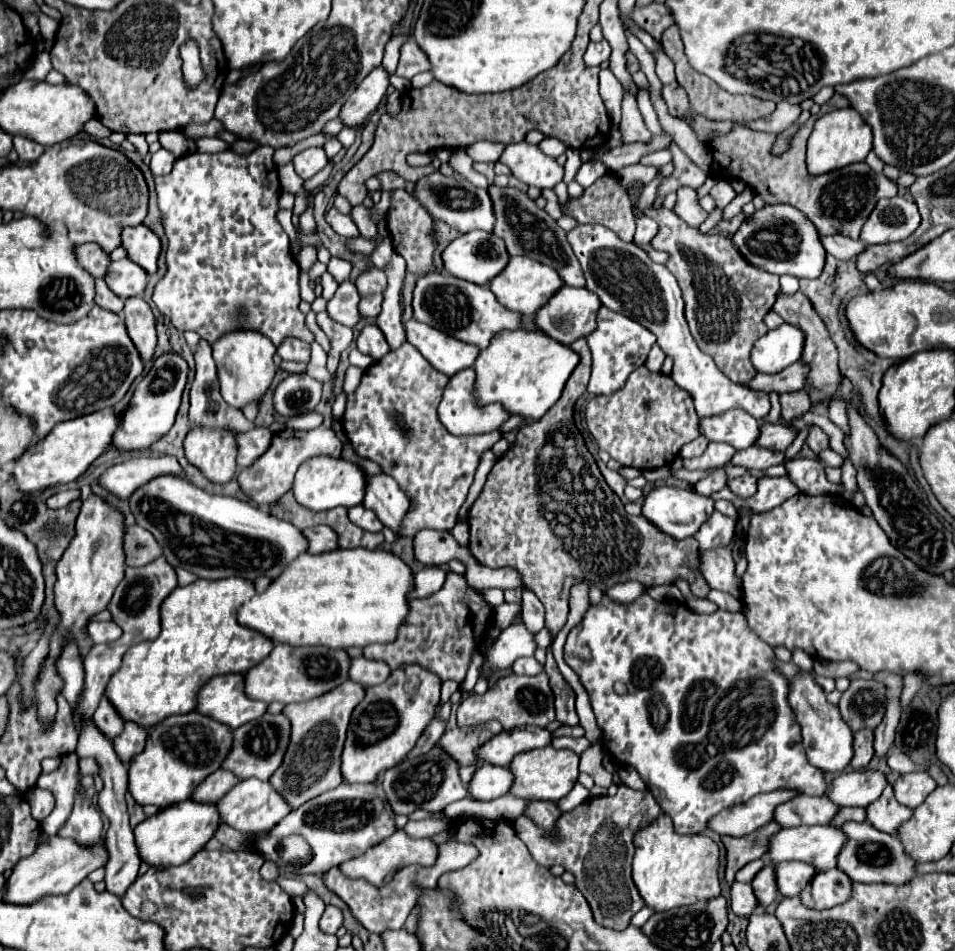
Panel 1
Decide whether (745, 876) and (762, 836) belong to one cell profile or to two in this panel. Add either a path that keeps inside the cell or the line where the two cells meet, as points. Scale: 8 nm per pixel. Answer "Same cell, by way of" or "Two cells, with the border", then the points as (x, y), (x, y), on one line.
Two cells, with the border (735, 881), (736, 873), (740, 869), (742, 869), (742, 867), (744, 867), (752, 861), (755, 861), (756, 859), (767, 859)

